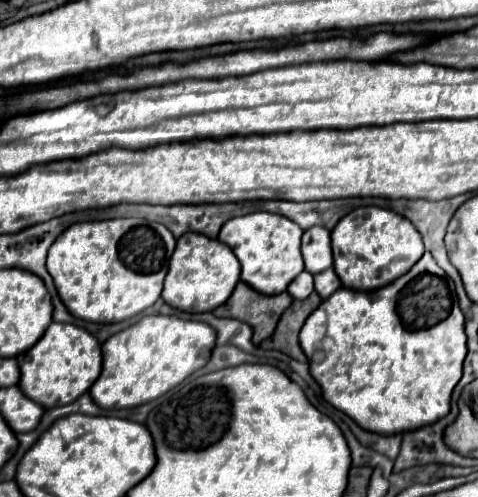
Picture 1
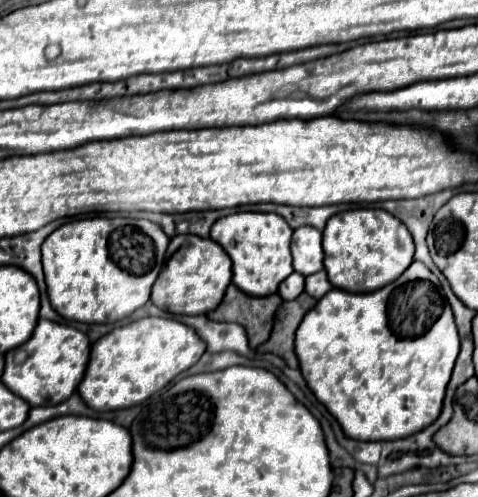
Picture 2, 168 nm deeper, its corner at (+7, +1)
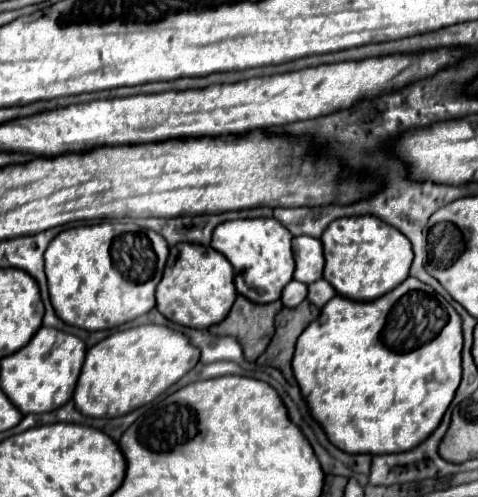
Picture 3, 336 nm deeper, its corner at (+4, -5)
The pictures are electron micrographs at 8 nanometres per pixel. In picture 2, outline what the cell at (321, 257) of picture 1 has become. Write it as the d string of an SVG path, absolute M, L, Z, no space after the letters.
M301 226L293 232L291 242L293 268L295 272L309 276L317 270L323 270L323 248L321 248L321 232L313 226Z

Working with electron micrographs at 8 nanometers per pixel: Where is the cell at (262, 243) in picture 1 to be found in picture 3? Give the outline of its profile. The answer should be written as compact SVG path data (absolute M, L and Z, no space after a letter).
M274 218L222 222L212 236L212 248L222 252L234 266L234 284L238 294L256 304L278 300L282 288L294 278L292 234Z

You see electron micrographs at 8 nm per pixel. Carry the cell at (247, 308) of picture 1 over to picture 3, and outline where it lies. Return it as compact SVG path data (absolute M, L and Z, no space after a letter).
M238 296L228 316L208 330L216 336L236 336L244 348L246 360L256 362L274 336L274 316L280 308L280 300L270 304L254 304L248 298Z

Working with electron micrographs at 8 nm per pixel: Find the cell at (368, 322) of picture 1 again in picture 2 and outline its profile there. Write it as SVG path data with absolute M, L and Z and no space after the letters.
M415 260L395 282L381 290L369 294L351 294L337 288L329 290L329 294L325 294L325 298L321 298L299 324L295 334L295 354L301 374L315 398L341 424L347 438L361 442L399 440L427 428L437 420L443 406L445 388L459 354L459 334L453 312L449 306L443 310L437 290L437 276L431 274L423 262Z

